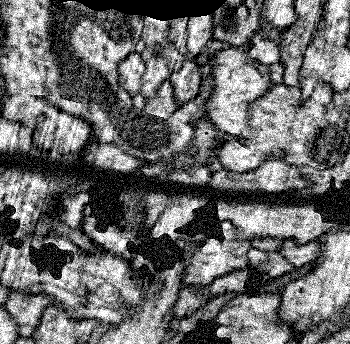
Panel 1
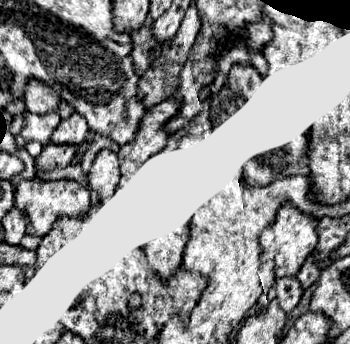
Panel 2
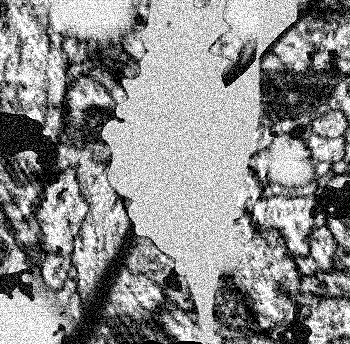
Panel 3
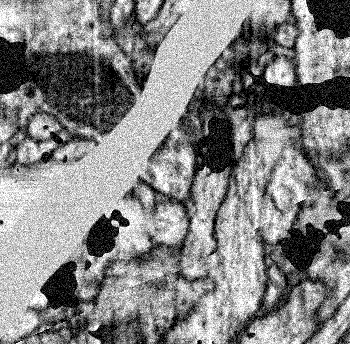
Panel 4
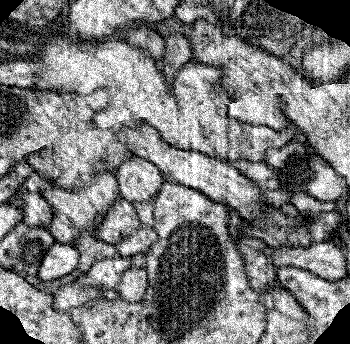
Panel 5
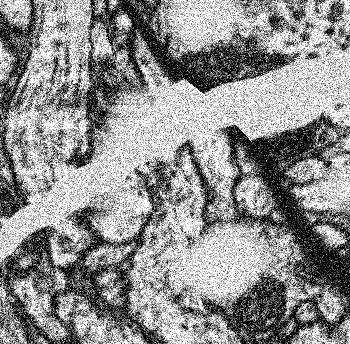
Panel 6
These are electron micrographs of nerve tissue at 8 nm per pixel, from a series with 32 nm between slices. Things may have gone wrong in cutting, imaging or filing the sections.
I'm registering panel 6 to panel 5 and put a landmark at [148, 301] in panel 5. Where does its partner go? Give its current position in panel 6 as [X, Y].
[309, 150]

